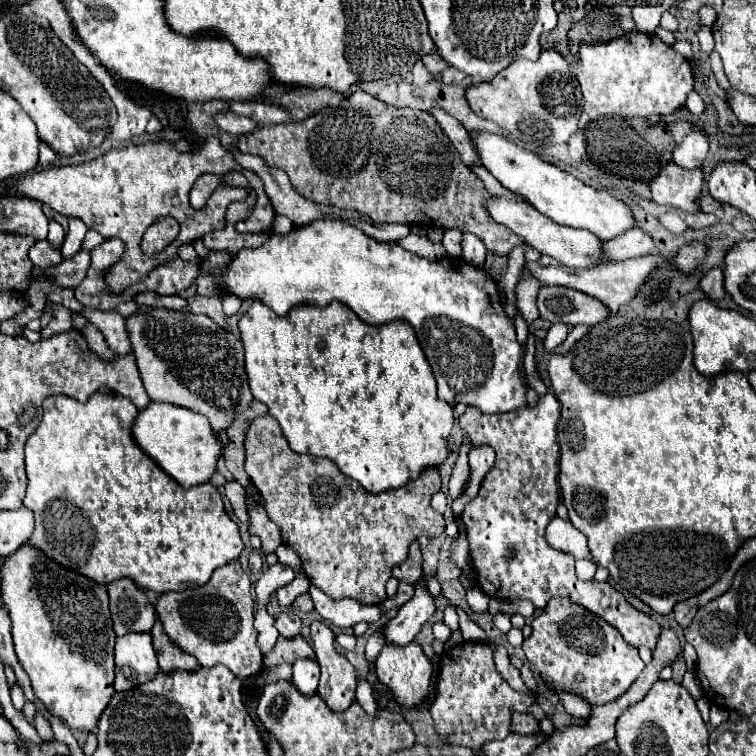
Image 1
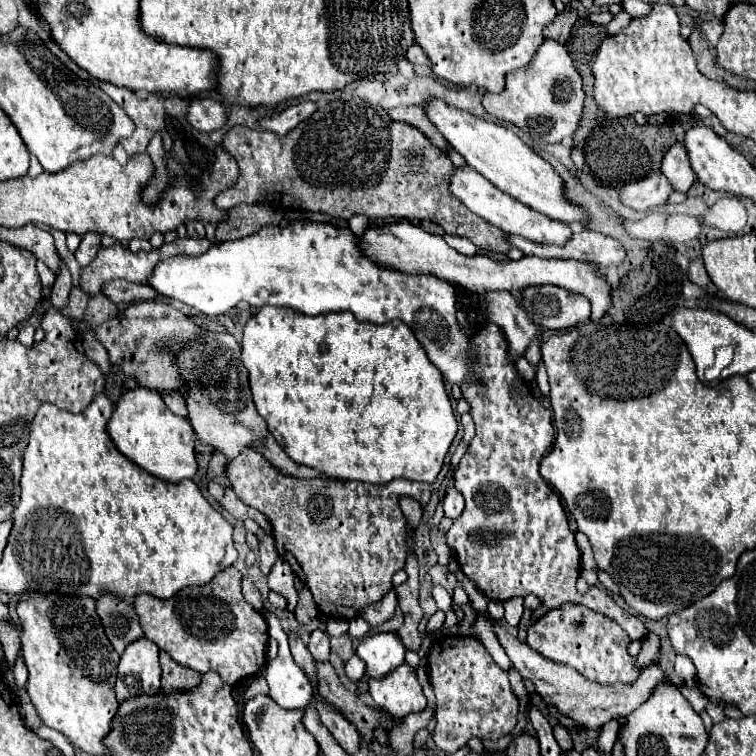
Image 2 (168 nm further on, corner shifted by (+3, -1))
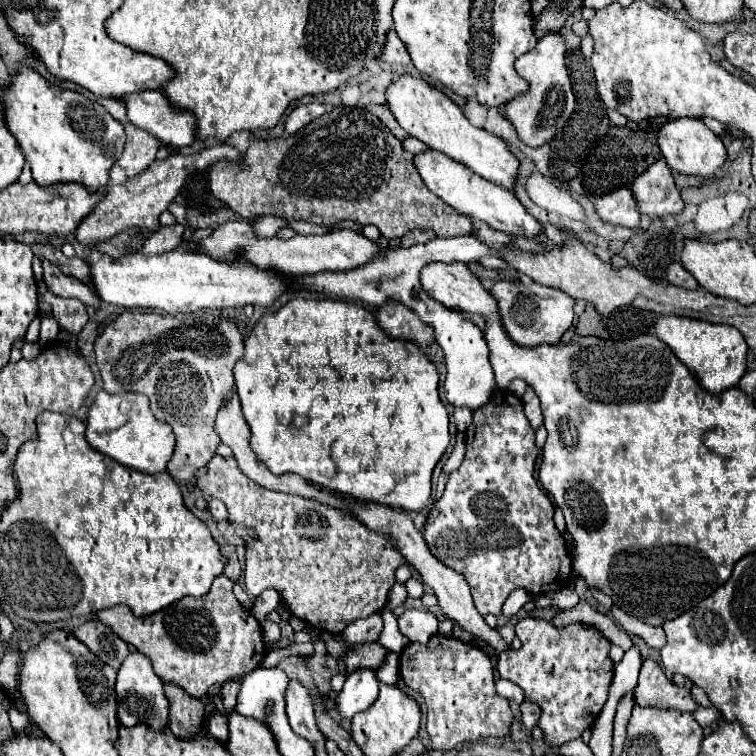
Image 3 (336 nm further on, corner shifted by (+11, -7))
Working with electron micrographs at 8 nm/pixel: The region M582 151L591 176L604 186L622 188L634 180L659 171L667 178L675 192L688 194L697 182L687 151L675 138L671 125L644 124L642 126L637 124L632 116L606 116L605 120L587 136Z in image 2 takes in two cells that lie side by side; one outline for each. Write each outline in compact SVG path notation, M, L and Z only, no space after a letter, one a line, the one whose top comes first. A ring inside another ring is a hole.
M606 116L587 136L582 151L591 176L597 182L604 186L622 188L634 180L659 172L663 155L677 142L671 125L642 126L637 124L632 116Z
M679 142L671 146L667 153L663 155L660 171L675 192L688 194L688 191L697 182L689 163L687 151Z

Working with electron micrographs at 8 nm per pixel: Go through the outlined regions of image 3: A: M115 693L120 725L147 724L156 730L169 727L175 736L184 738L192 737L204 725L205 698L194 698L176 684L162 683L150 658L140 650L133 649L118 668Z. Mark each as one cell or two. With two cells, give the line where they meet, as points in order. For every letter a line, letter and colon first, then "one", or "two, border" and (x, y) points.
A: two, border (164, 683), (163, 693), (168, 702), (168, 726)

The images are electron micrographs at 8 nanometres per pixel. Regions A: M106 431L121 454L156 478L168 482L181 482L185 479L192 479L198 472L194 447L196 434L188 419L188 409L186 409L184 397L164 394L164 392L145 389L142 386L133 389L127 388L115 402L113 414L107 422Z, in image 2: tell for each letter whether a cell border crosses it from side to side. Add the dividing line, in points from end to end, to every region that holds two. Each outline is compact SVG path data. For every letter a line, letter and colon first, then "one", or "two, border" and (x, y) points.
A: two, border (159, 392), (164, 403), (175, 414), (187, 419)

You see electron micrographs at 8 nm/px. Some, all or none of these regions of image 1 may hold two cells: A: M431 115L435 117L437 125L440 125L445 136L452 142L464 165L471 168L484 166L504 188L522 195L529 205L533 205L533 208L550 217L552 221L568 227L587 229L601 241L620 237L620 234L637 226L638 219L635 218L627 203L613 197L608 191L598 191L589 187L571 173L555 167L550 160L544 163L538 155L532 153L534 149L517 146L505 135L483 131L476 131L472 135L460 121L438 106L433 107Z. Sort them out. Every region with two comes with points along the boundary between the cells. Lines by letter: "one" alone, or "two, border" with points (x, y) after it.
A: two, border (473, 135), (472, 145), (482, 166)

